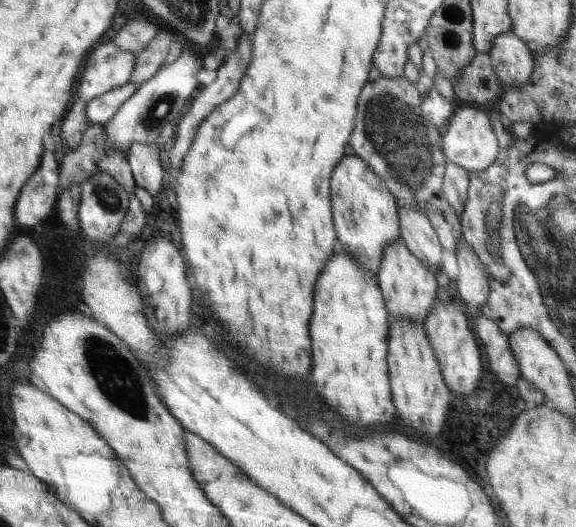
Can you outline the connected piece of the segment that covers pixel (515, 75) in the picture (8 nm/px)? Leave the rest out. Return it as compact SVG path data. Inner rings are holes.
M508 32L496 36L490 60L494 72L506 88L522 88L530 82L534 59L528 46L516 34Z

